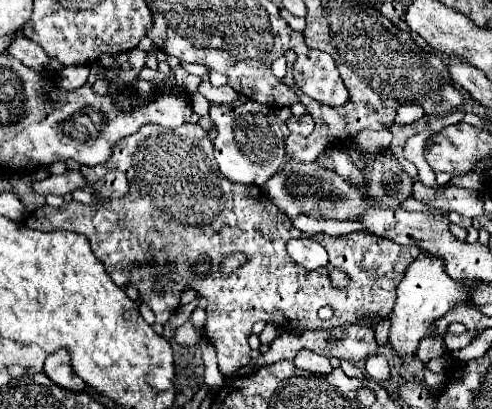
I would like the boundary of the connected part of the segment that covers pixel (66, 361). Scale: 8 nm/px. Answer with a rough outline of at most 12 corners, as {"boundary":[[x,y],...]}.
{"boundary":[[63,349],[47,357],[43,369],[57,385],[81,391],[85,383],[71,371]]}

